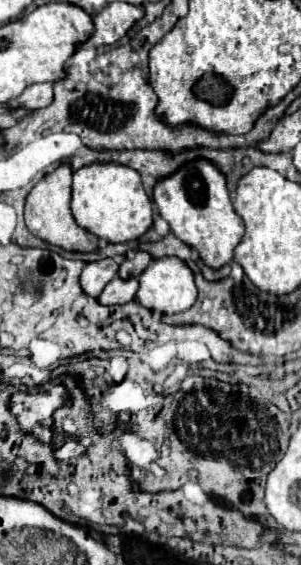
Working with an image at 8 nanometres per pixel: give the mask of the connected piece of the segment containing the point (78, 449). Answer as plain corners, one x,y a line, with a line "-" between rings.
69,438
59,450
55,450
55,458
57,458
57,460
69,460
69,458
79,456
79,454
83,454
83,452
85,452
85,446

